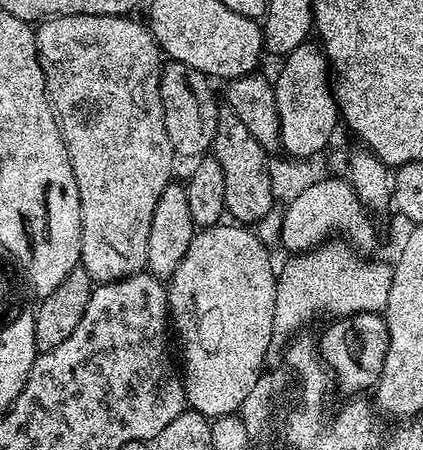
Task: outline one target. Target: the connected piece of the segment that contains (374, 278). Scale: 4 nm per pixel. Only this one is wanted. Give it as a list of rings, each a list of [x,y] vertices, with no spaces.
[[[330,239],[318,247],[305,252],[300,252],[293,254],[288,257],[288,261],[279,268],[276,276],[276,287],[275,287],[275,297],[274,297],[274,331],[273,338],[281,343],[287,342],[290,338],[297,336],[308,323],[312,322],[315,317],[324,314],[332,314],[332,317],[348,316],[350,314],[360,314],[360,313],[382,313],[386,307],[386,300],[390,297],[390,288],[393,282],[393,271],[391,264],[376,263],[374,261],[368,261],[372,259],[367,259],[361,256],[361,254],[353,249],[348,243],[342,239]]]

